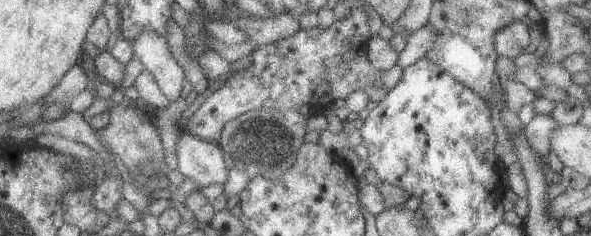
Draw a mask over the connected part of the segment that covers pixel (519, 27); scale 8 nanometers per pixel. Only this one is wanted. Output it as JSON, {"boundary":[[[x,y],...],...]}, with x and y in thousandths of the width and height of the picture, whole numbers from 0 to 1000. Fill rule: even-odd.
{"boundary":[[[887,85],[844,119],[834,153],[834,199],[841,229],[861,250],[876,237],[893,195],[893,131]]]}

